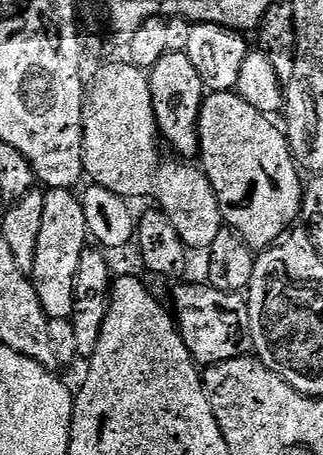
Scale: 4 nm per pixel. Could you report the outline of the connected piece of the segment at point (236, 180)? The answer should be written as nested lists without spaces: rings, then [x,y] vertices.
[[[236,91],[210,93],[201,106],[199,119],[199,156],[203,160],[201,171],[213,186],[224,225],[241,234],[241,238],[253,250],[278,244],[292,227],[290,224],[300,219],[303,210],[304,177],[287,144],[284,129],[280,125],[278,128],[271,120],[274,119],[268,113],[253,110],[253,106],[249,106],[249,102],[245,102],[245,98],[241,98]]]

